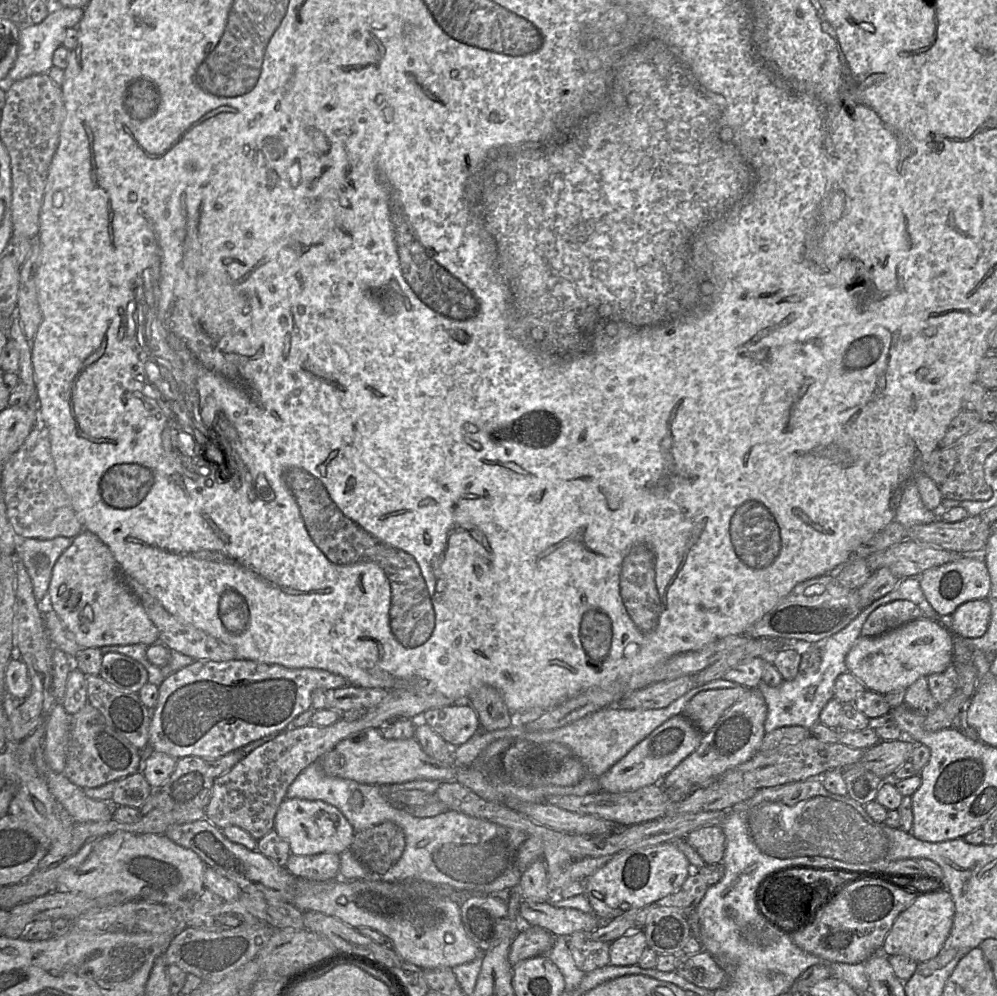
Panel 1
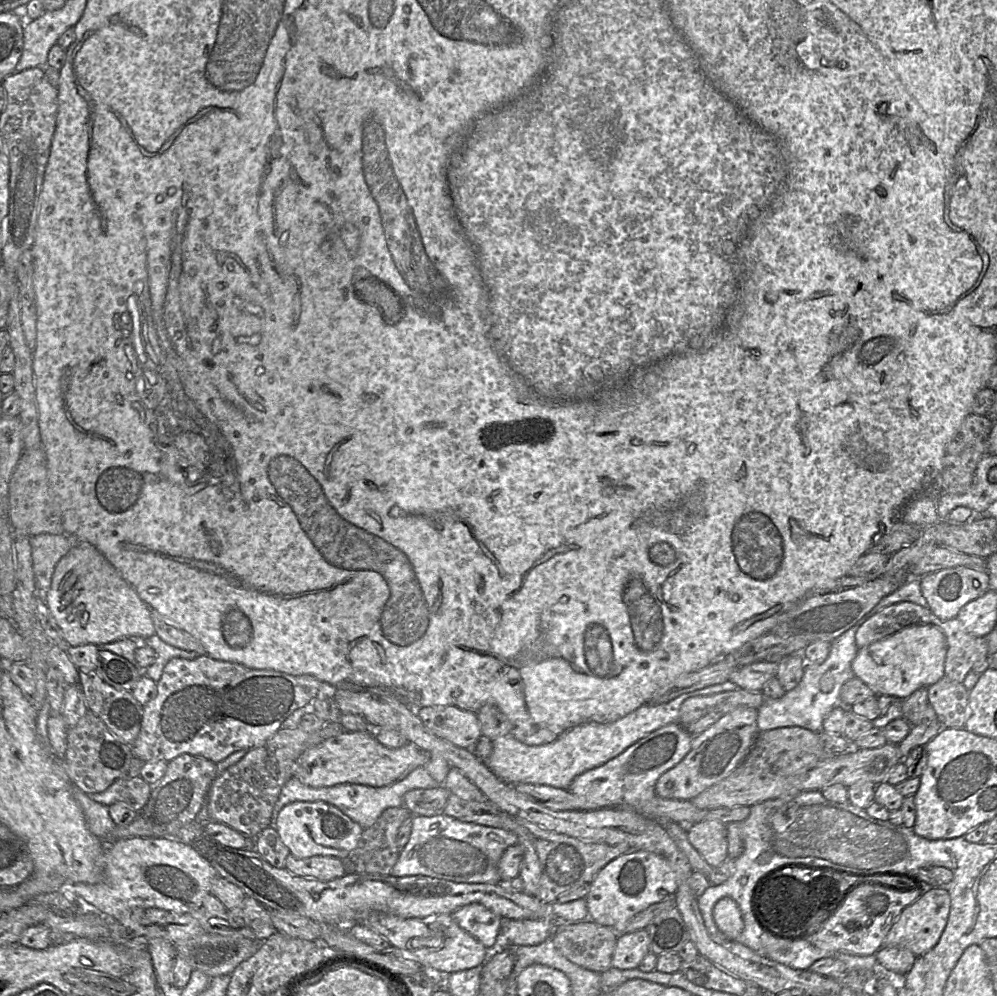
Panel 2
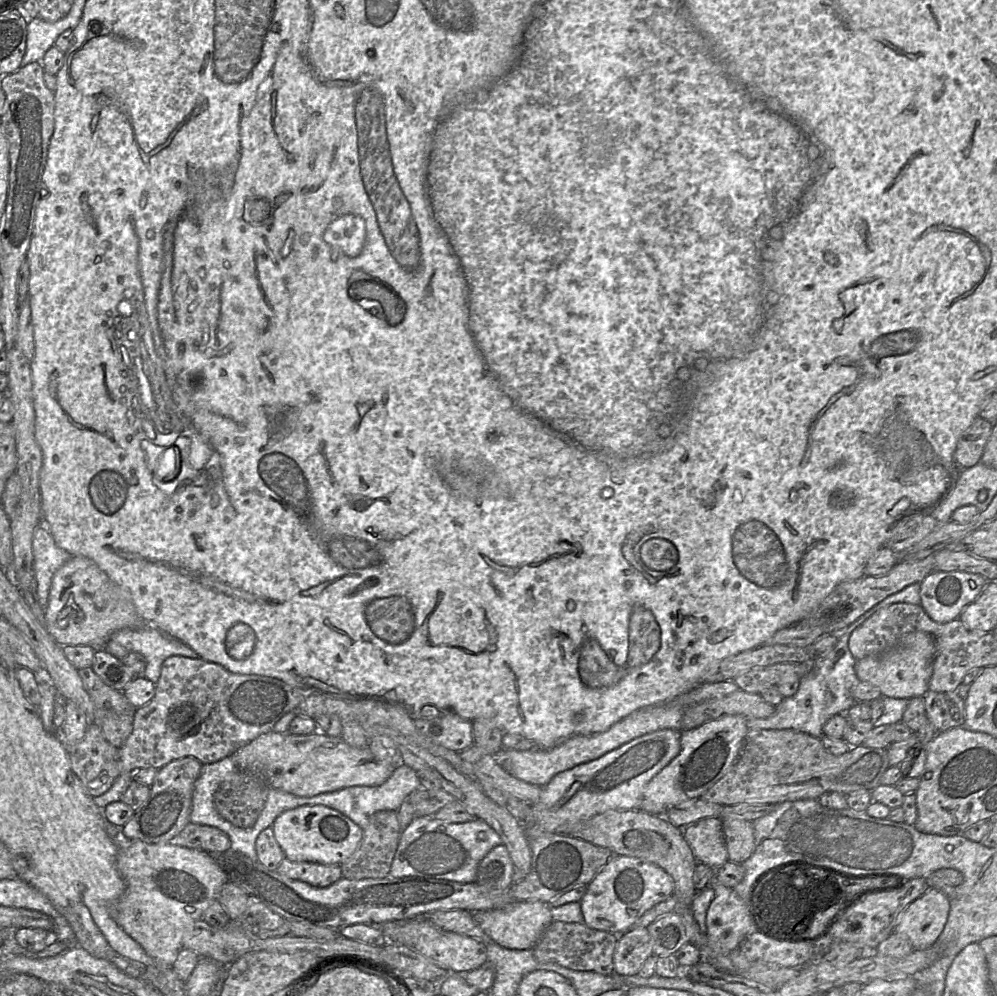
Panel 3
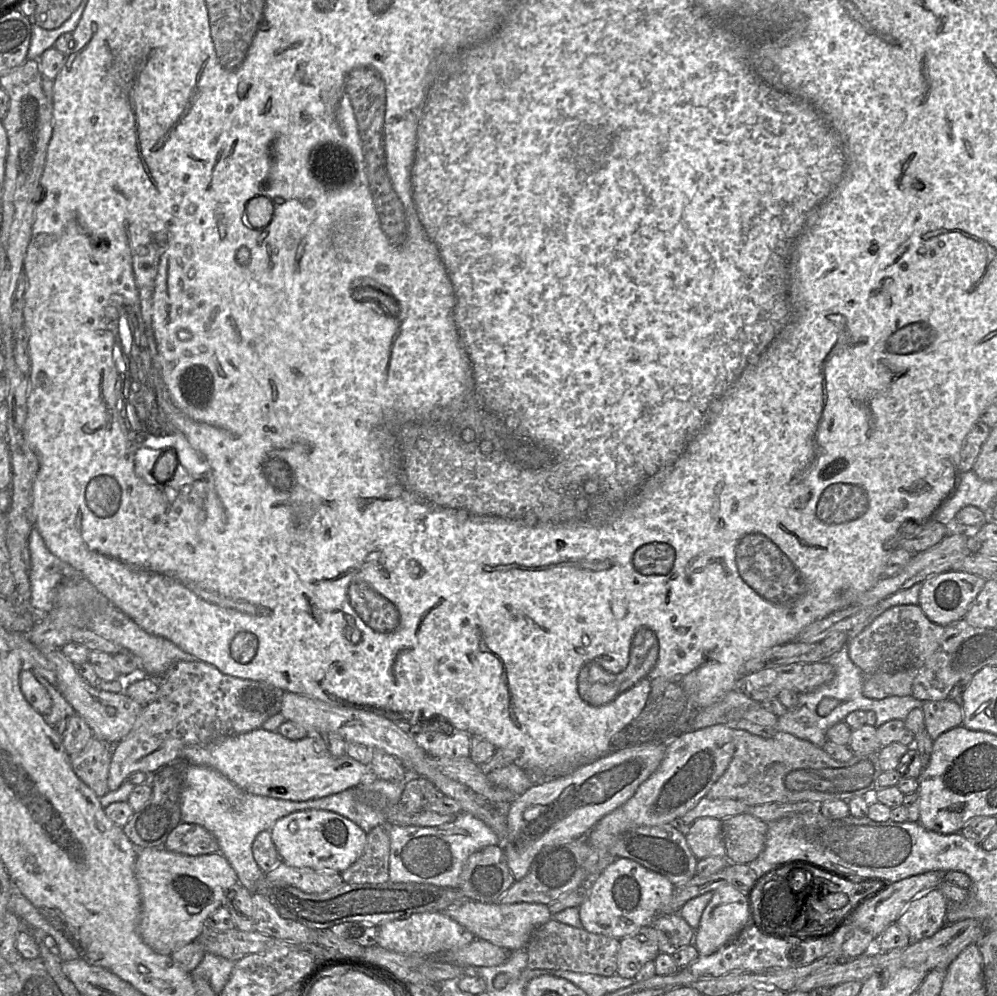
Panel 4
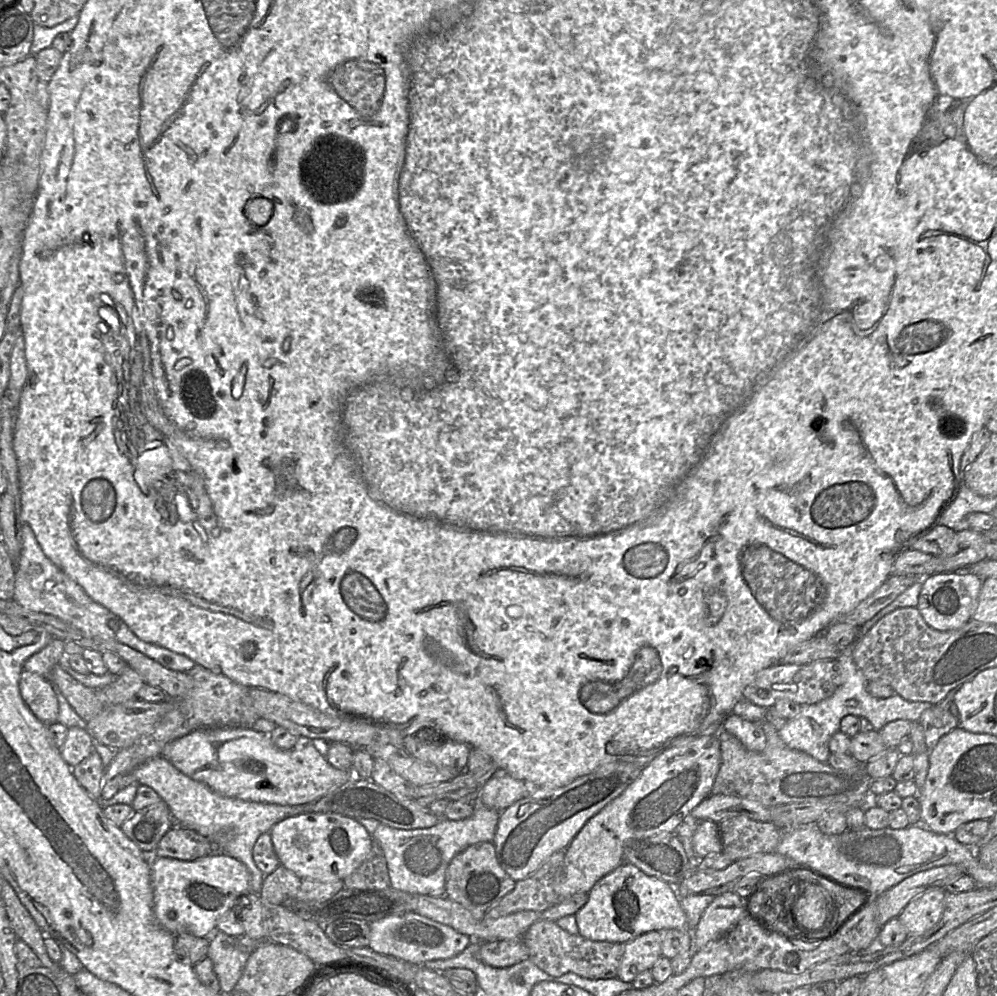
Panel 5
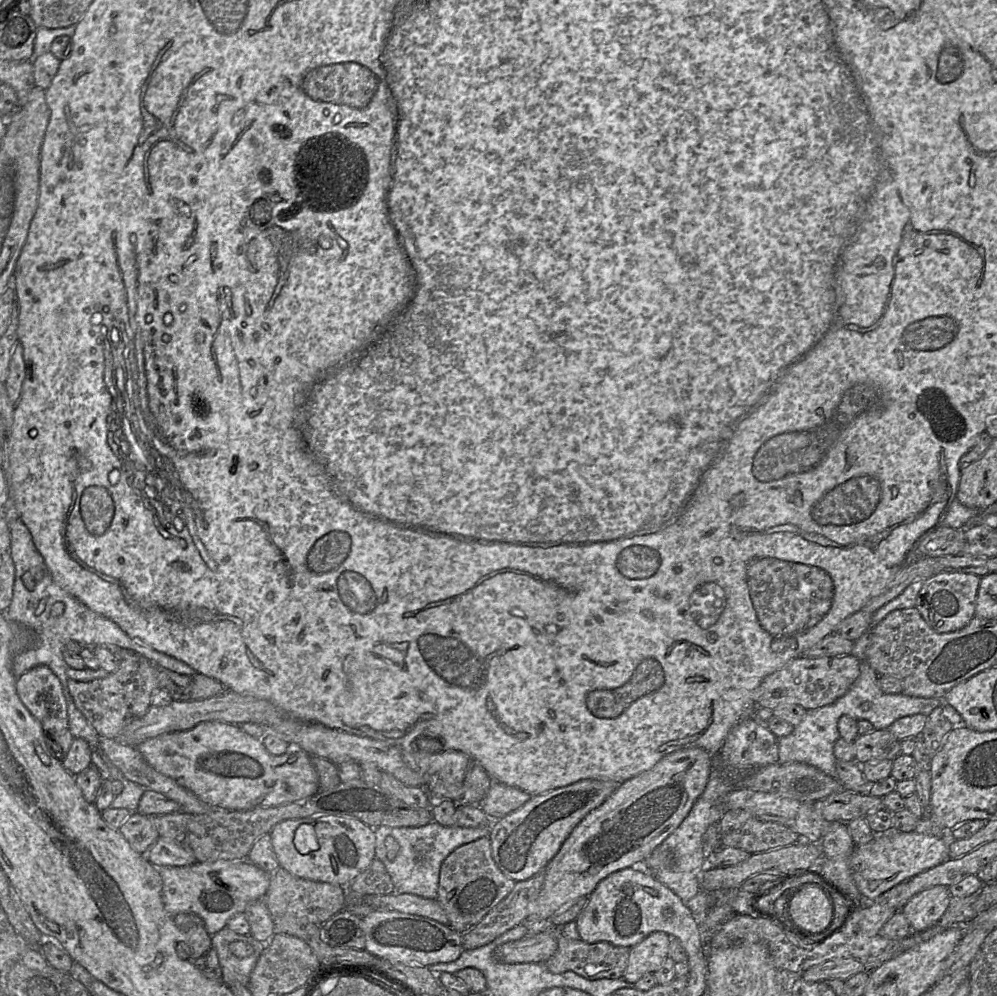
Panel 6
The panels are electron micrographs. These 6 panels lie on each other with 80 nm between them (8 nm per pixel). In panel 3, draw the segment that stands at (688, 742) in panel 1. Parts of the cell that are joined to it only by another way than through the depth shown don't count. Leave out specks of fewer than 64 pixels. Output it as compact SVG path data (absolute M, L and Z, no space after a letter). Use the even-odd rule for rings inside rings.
M661 729L638 737L593 761L579 764L554 776L541 787L537 803L531 805L530 820L546 833L570 834L576 824L609 810L640 809L649 781L680 752L681 731Z

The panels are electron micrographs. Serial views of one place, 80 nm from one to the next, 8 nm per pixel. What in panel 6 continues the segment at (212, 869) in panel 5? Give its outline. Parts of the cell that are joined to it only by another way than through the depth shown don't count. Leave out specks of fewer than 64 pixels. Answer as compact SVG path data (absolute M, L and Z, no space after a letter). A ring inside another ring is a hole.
M247 860L195 862L189 866L160 867L158 871L163 882L162 899L166 911L174 917L180 913L198 915L204 921L205 929L210 935L226 927L229 919L235 914L244 913L252 901L263 899L270 884L270 874Z

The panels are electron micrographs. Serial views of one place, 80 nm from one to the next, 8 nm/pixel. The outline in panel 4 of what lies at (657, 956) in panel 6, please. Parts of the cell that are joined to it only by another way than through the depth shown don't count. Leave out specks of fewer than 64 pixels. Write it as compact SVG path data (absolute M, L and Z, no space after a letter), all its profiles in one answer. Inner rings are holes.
M644 926L635 933L620 939L617 954L617 974L634 978L640 969L659 955L658 932L652 926Z

